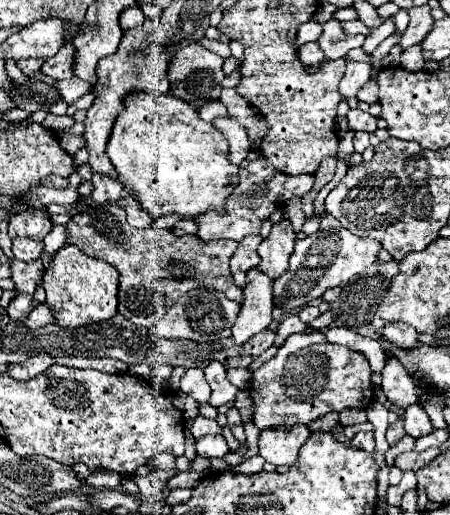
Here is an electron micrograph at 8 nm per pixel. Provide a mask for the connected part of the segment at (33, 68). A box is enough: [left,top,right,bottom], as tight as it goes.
[17,59,43,75]

